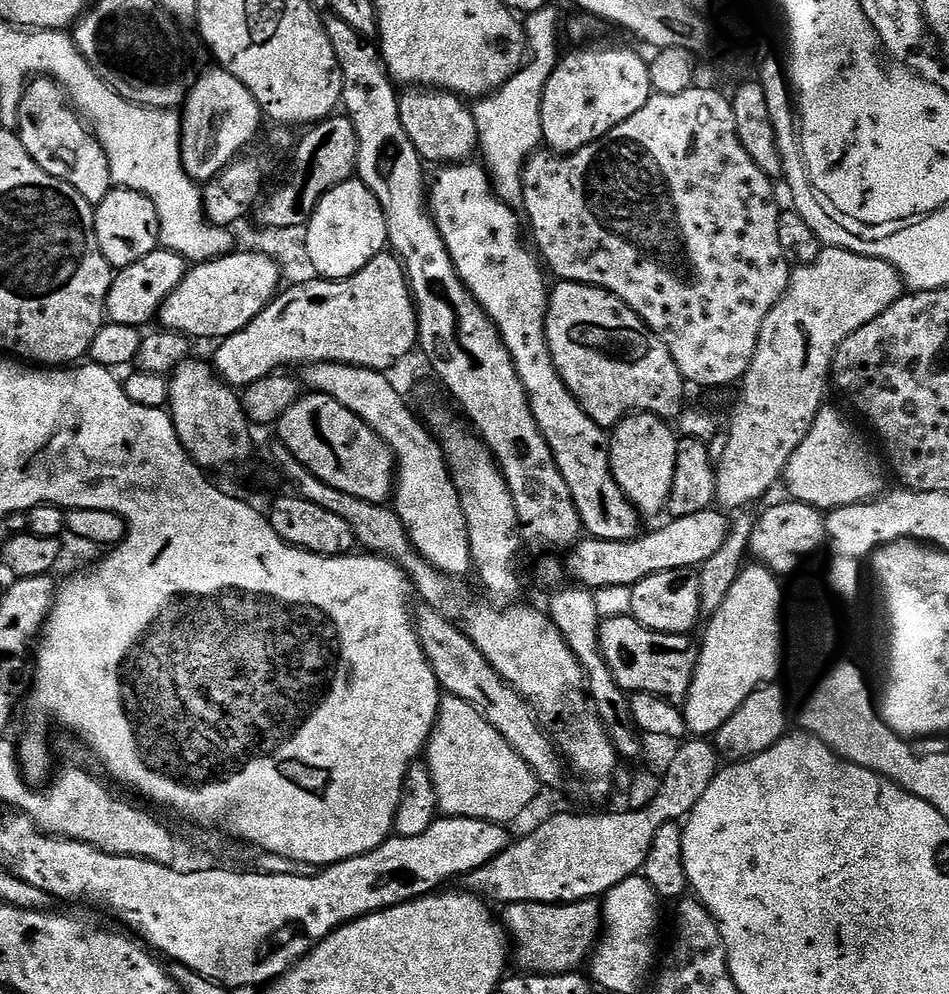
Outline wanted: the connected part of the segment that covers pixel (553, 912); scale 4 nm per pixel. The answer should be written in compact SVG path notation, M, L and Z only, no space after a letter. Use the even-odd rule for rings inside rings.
M599 899L594 900L579 900L573 904L527 904L526 902L518 902L517 904L507 905L502 912L502 923L510 937L511 947L514 949L514 964L516 960L517 969L523 970L528 974L537 976L565 976L567 972L574 972L584 967L589 963L590 957L602 935L602 904Z

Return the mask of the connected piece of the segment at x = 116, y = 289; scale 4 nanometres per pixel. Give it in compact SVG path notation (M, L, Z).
M157 246L153 252L146 254L134 266L126 266L119 269L112 277L112 285L106 294L106 306L104 314L107 323L118 326L130 326L131 328L143 329L157 319L160 308L178 290L178 282L182 282L184 275L188 273L190 264L182 254L178 254L169 248Z

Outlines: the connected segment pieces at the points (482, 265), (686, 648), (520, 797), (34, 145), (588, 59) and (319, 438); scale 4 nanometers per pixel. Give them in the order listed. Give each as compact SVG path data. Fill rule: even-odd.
M483 163L450 164L441 167L437 172L440 173L437 174L436 181L433 184L431 181L430 184L432 220L442 234L442 242L446 242L448 253L462 282L470 290L472 297L480 303L484 313L496 323L496 329L500 331L506 350L510 350L510 358L518 370L518 378L522 378L522 386L528 395L534 418L558 462L558 470L562 470L562 478L566 478L566 486L570 486L570 494L574 498L574 506L578 506L583 531L597 540L635 540L642 532L642 516L628 501L612 473L608 457L609 433L599 428L594 418L590 418L590 414L586 414L586 410L578 406L574 394L570 394L554 366L554 358L550 354L546 338L550 284L544 281L545 269L537 253L531 247L524 248L526 236L525 233L524 236L520 233L521 217L512 213L515 212L513 205L504 203L496 195L488 169Z
M630 614L609 616L600 621L600 649L618 686L629 694L645 692L677 706L683 705L688 696L700 657L697 641L692 639L691 635L671 636L650 630Z
M445 695L440 701L440 717L436 720L432 737L428 739L426 763L432 771L440 812L445 816L465 816L504 824L515 816L522 815L531 806L536 791L541 791L542 788L530 766L522 762L510 742L506 742L506 738L502 738L502 734L498 734L498 730L494 730L494 726L490 726L490 722L486 722L486 718L478 714L478 710L474 710L474 706L456 696Z
M36 78L25 87L20 103L18 135L22 146L26 146L30 158L34 158L34 162L38 162L38 166L42 166L42 170L46 170L46 174L74 186L74 190L78 190L78 194L82 194L82 198L86 198L86 202L90 202L94 206L101 204L106 198L106 194L112 192L114 185L110 174L110 162L106 158L106 150L97 140L95 132L82 119L81 113L72 107L67 92L57 80Z
M576 48L573 52L565 51L556 63L554 74L550 74L542 94L540 117L543 143L556 154L577 152L610 134L610 130L626 122L626 118L638 114L638 110L642 110L642 106L646 106L654 94L648 66L649 61L643 60L632 48Z
M323 394L301 395L278 425L279 443L285 444L322 482L354 494L366 502L383 504L394 492L394 461L392 452L382 438L362 418L350 414L346 406Z

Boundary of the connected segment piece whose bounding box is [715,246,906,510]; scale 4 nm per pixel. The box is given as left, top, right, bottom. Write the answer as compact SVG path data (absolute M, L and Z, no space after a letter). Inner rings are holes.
M825 247L818 254L818 258L814 258L814 262L801 264L791 269L786 294L782 294L782 298L774 306L774 310L770 310L770 314L766 314L766 322L762 322L762 334L758 334L758 346L754 350L750 370L738 385L740 397L737 398L736 409L732 412L732 425L728 428L728 436L726 435L724 440L724 449L720 459L715 461L716 504L721 509L740 508L736 510L746 510L748 509L746 507L750 504L758 503L775 484L779 485L781 483L786 466L790 462L790 454L794 454L794 450L798 450L798 446L802 446L802 438L806 438L814 418L820 413L821 408L825 407L824 387L826 389L829 387L832 375L832 360L836 357L838 346L842 342L846 342L846 338L850 338L850 334L854 334L854 330L862 330L862 326L866 326L866 322L874 322L874 318L878 318L878 314L882 314L890 306L894 306L894 302L898 302L900 297L905 295L905 292L904 280L900 277L900 272L894 266L890 266L890 262L879 260L873 256L863 256L845 248Z

